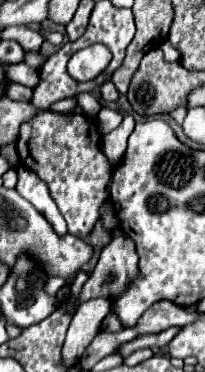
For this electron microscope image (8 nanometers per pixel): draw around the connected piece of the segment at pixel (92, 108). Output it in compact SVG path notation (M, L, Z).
M84 92L84 94L76 94L74 98L76 98L78 106L84 110L84 114L86 114L88 118L94 118L94 116L98 114L98 110L100 110L100 102L98 102L92 94Z

